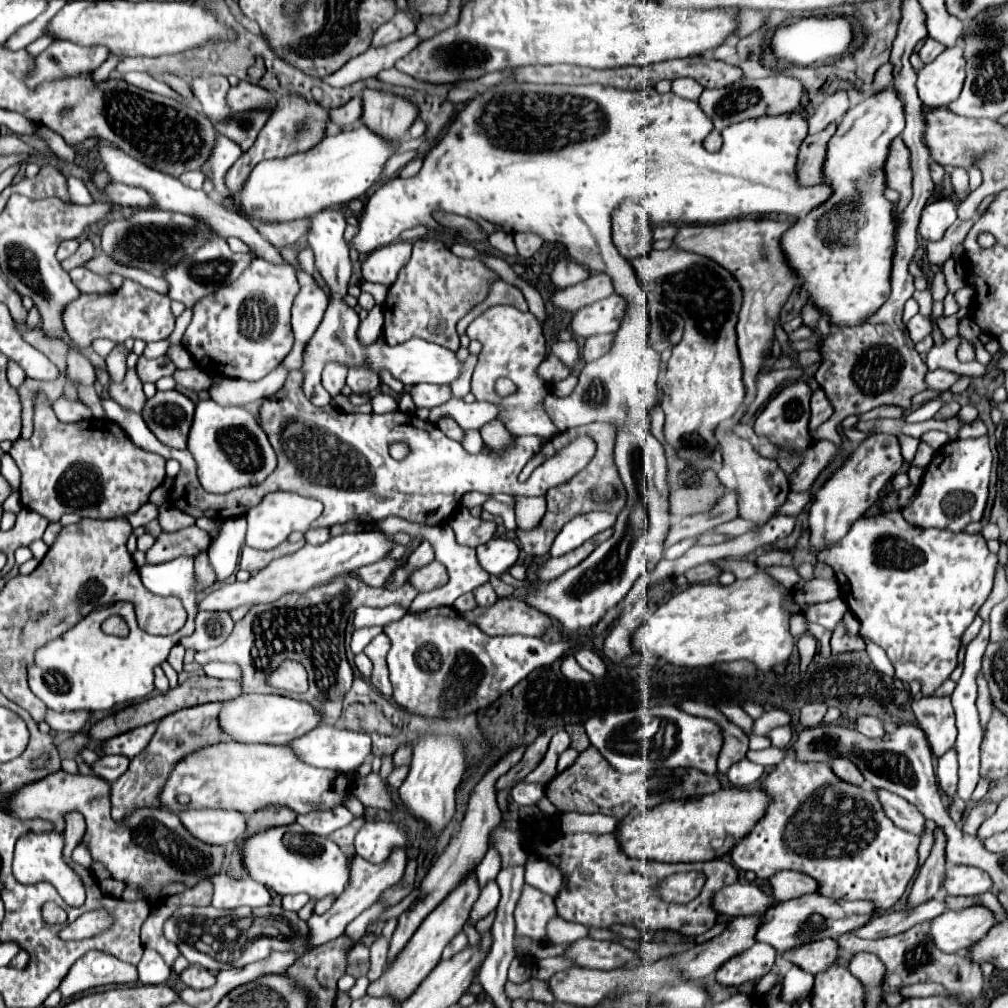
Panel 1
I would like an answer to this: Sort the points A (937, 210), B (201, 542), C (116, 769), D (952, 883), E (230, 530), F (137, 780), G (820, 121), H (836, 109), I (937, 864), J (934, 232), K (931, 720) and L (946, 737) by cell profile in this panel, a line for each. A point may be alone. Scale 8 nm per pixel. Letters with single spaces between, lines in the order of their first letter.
A J
B
C
D
E
F
G H
I
K L

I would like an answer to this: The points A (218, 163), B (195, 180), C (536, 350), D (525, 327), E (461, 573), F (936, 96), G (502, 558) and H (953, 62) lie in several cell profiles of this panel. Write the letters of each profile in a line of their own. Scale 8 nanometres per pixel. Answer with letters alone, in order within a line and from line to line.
A
B
C D
E
F H
G

